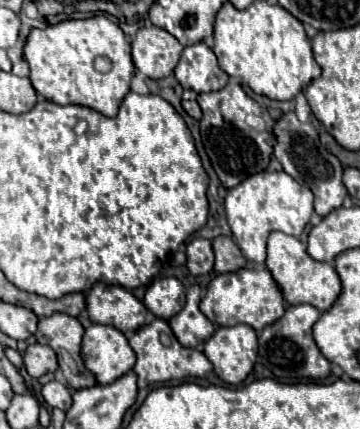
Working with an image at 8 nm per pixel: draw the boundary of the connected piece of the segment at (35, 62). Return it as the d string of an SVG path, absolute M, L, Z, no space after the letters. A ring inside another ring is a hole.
M91 17L77 21L61 21L45 29L31 29L25 45L25 61L31 67L31 83L39 95L57 105L85 105L105 117L115 117L119 105L129 93L135 75L131 45L125 33L107 17ZM97 57L109 57L113 67L101 73L93 67Z

